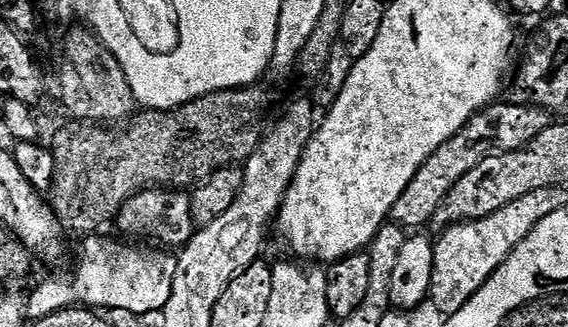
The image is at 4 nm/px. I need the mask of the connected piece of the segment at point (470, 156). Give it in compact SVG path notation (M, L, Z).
M498 100L486 110L477 113L459 133L451 136L451 140L447 140L447 144L443 144L443 148L436 150L425 161L419 172L415 172L411 184L407 184L403 196L399 196L399 200L395 200L393 205L391 218L396 225L406 228L428 227L441 202L451 192L451 188L485 159L486 152L506 154L523 148L531 144L531 140L535 140L535 136L539 136L539 132L543 132L551 124L551 116L545 110L506 102Z

